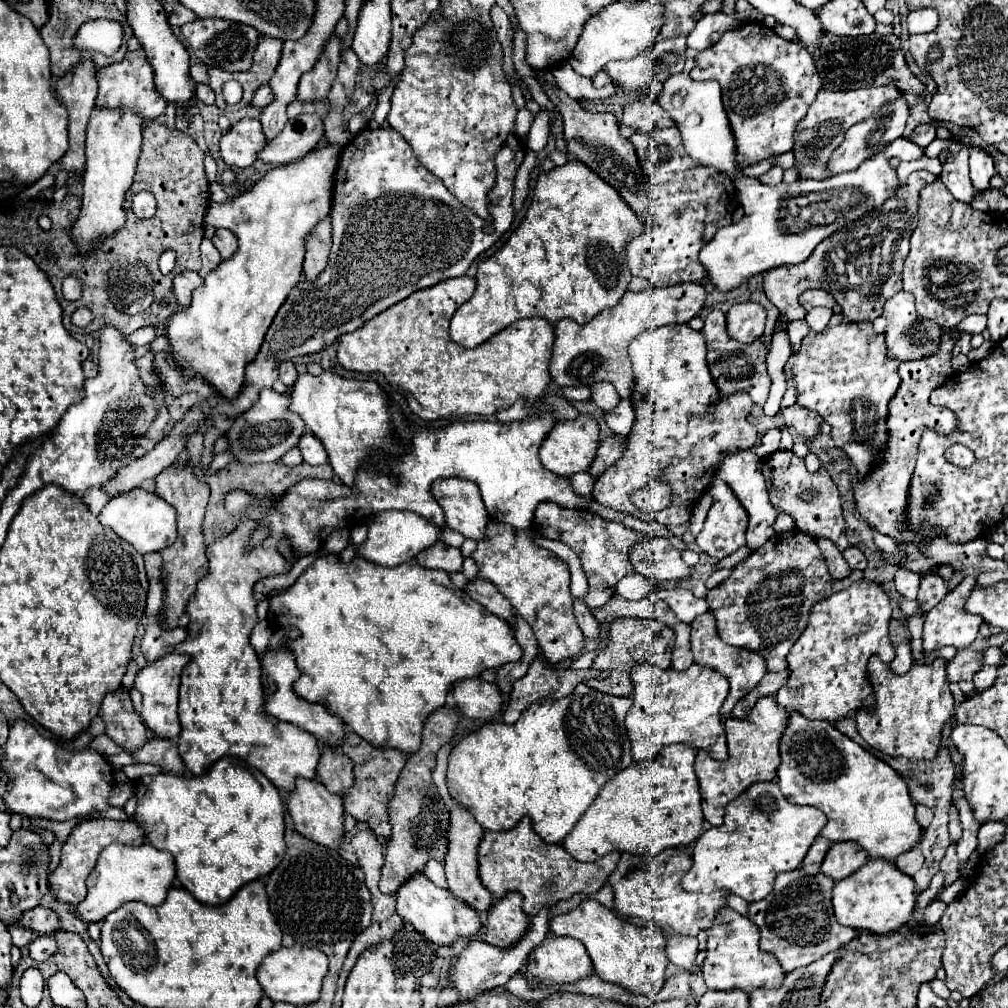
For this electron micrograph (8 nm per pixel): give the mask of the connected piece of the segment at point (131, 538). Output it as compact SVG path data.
M132 489L130 493L120 493L118 497L110 499L102 513L98 515L100 523L104 527L112 527L116 535L126 539L138 553L154 553L170 547L176 539L176 519L174 519L174 507L170 507L162 497L156 493L148 493L144 489Z

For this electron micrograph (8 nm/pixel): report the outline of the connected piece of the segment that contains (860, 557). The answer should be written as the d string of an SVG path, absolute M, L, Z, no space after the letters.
M848 545L844 549L844 559L848 561L850 569L860 569L860 571L866 569L866 555L858 547L854 547L854 545Z

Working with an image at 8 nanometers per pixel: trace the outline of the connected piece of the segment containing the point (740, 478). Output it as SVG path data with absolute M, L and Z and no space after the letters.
M740 449L740 453L724 455L722 461L718 463L718 469L716 469L716 477L722 479L734 491L734 495L740 499L740 503L748 511L750 523L748 523L748 531L746 531L746 547L750 551L760 549L774 535L772 525L776 521L776 511L768 501L768 491L766 491L760 463L762 463L762 459L756 453L752 453L750 449Z

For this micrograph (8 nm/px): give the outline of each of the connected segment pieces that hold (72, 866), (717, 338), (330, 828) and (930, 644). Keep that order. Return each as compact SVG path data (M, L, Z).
M86 819L82 823L78 823L72 833L68 835L64 847L62 847L62 857L60 857L60 865L56 867L56 871L50 875L48 885L50 891L54 893L56 901L60 903L70 903L70 905L78 905L84 901L86 897L86 877L92 873L96 859L100 855L100 851L110 845L110 843L126 843L126 845L140 845L144 843L144 831L136 825L134 819L130 821L112 821L112 819Z
M714 309L706 319L704 319L704 329L702 335L706 339L706 347L708 347L708 367L712 373L712 379L720 391L720 397L728 397L732 393L748 393L752 397L752 401L756 405L764 405L768 391L770 391L770 375L766 371L766 353L768 349L764 347L762 337L758 337L756 341L752 341L750 345L744 345L730 339L726 333L726 321L724 321L724 313L720 309Z
M296 779L296 789L286 793L286 803L288 803L288 813L294 819L294 827L298 833L304 837L338 849L340 847L340 837L344 835L342 821L344 821L344 807L342 807L342 797L330 793L318 779Z
M965 577L942 603L924 615L924 651L934 651L942 645L962 649L976 639L982 617L968 615L964 611L964 603L974 588L974 581L976 577Z

